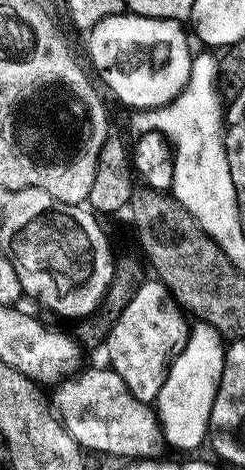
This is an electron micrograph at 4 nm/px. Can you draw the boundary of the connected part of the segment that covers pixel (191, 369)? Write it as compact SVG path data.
M197 320L190 325L185 348L172 362L155 401L155 411L168 447L193 450L202 442L204 445L210 431L213 401L224 372L226 347L225 339L211 324Z

